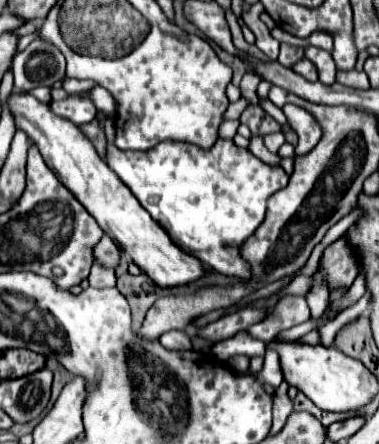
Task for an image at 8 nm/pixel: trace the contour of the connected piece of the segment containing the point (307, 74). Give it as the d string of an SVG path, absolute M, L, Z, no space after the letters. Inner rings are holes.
M303 58L301 62L297 62L297 64L293 66L293 70L295 70L297 74L301 74L303 78L307 78L309 82L317 82L317 68L315 68L315 64L309 62L307 58Z

